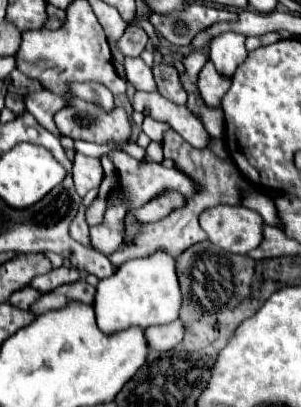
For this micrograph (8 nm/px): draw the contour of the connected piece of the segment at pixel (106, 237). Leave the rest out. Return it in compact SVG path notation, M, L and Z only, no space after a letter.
M121 203L114 207L114 209L106 211L104 223L100 223L100 225L96 225L96 227L90 227L92 243L94 243L104 255L114 253L114 251L122 245L125 215L126 205Z

